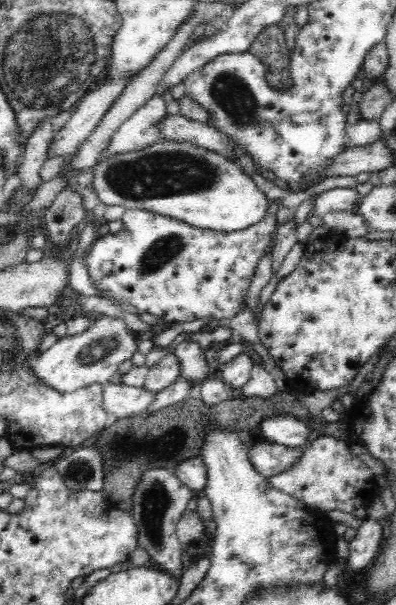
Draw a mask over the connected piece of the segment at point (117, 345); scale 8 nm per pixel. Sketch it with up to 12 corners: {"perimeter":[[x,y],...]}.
{"perimeter":[[100,315],[39,354],[32,373],[60,393],[118,377],[138,334]]}

